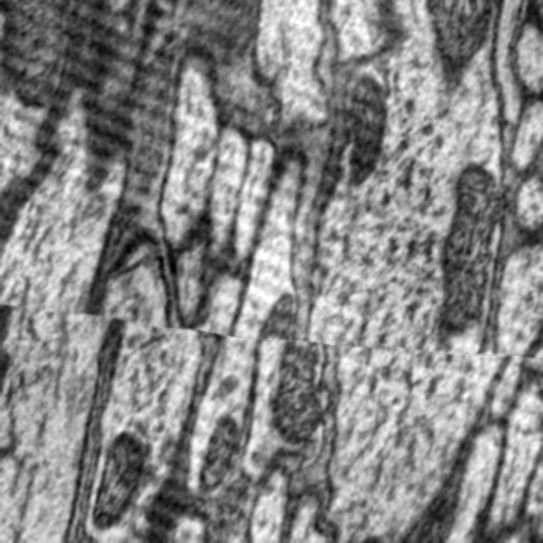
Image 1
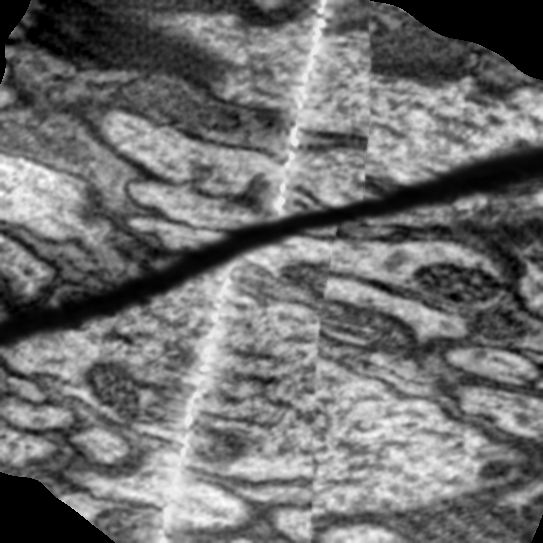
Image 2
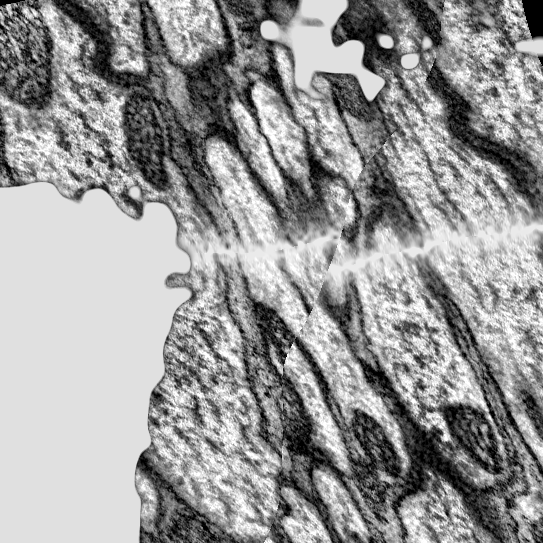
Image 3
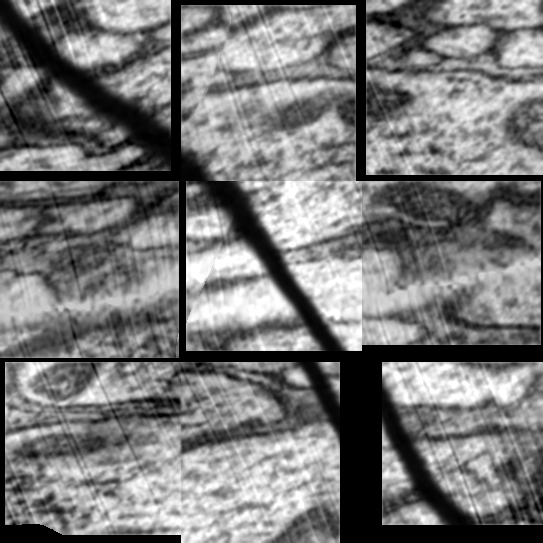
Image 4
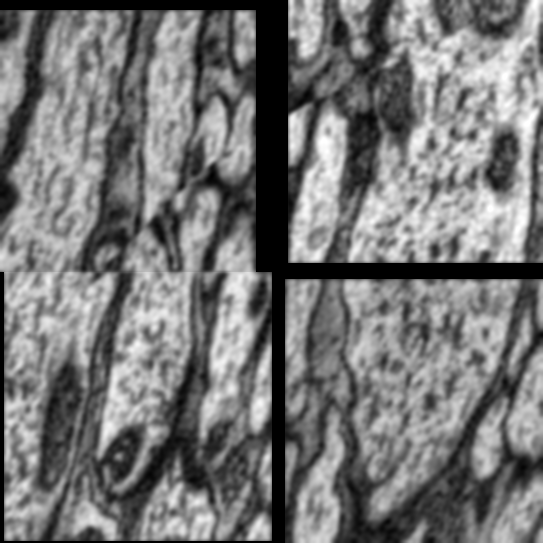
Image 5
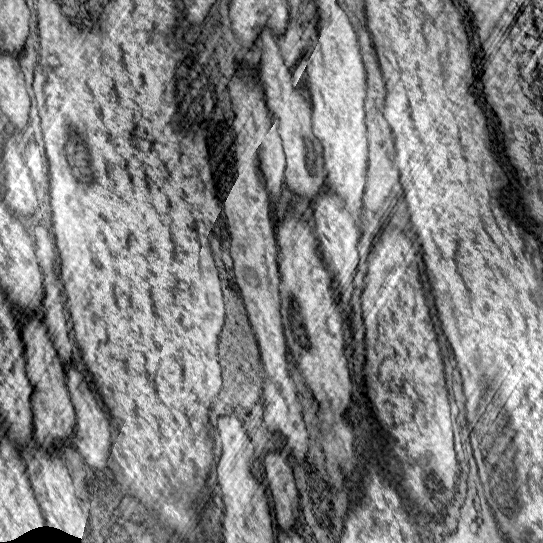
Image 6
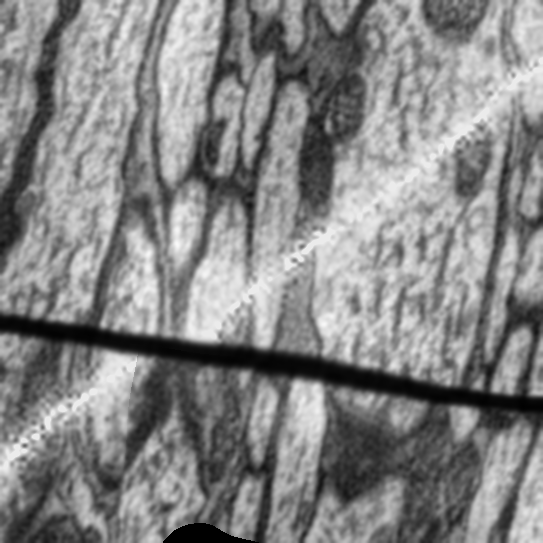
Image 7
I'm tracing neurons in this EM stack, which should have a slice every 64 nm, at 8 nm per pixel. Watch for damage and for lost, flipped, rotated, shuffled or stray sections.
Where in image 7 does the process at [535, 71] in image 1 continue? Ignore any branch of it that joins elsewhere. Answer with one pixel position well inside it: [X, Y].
[531, 36]

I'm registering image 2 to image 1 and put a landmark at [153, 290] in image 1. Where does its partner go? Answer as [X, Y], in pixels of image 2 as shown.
[331, 195]

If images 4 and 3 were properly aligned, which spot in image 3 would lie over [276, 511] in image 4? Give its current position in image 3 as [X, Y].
[480, 173]

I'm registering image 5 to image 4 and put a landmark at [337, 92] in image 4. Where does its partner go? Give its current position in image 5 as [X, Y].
[523, 200]

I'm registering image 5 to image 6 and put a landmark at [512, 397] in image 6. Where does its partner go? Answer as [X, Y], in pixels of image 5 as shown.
[42, 369]

